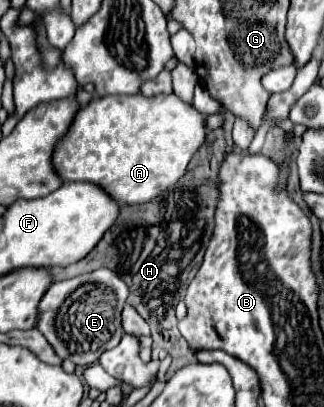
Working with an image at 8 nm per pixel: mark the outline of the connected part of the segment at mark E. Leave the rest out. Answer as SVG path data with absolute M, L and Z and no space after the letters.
M96 269L92 273L58 281L48 289L46 297L42 297L38 329L54 347L58 357L70 359L82 367L92 365L106 349L116 347L118 341L124 337L120 313L128 295L128 285L112 269Z

